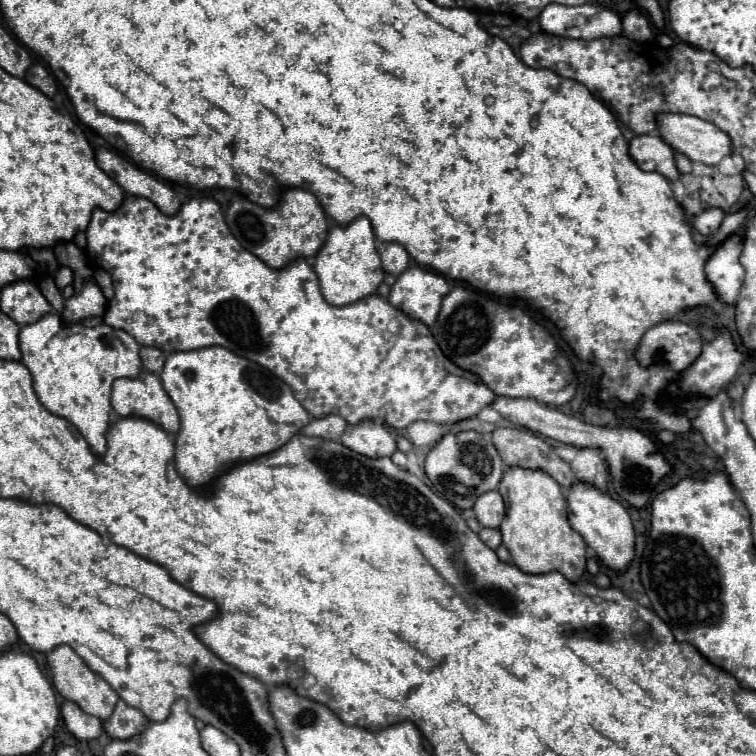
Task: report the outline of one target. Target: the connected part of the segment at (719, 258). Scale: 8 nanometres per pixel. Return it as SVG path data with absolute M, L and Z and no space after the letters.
M732 234L716 248L716 252L710 256L706 264L706 278L714 284L720 302L728 304L738 298L744 280L740 254L742 254L742 236Z

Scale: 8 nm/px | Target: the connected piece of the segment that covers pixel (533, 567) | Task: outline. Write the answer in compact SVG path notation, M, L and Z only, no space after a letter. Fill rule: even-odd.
M508 468L498 492L506 502L506 518L500 526L502 544L512 554L512 562L526 574L556 570L570 582L578 582L586 572L586 542L568 522L568 502L562 486L544 472Z

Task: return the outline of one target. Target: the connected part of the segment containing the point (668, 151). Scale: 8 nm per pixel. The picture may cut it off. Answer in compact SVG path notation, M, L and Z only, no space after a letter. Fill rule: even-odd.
M658 134L634 136L630 142L630 156L634 156L634 160L642 170L658 172L666 176L666 180L670 182L680 176L674 162L672 146L666 144Z

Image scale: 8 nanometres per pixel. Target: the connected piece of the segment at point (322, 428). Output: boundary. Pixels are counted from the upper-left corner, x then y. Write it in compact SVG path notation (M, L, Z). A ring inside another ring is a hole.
M330 414L324 418L314 418L306 428L302 428L302 434L338 442L342 432L346 432L346 428L348 428L348 424L346 424L346 420L342 420L342 416Z

